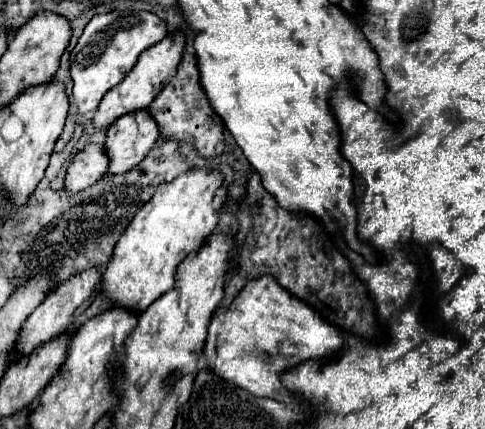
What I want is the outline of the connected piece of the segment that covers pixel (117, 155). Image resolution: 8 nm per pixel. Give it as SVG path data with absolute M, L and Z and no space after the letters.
M146 108L114 120L114 124L110 124L108 128L108 138L104 142L110 156L108 172L118 174L134 168L150 152L158 138L158 126L154 124Z

